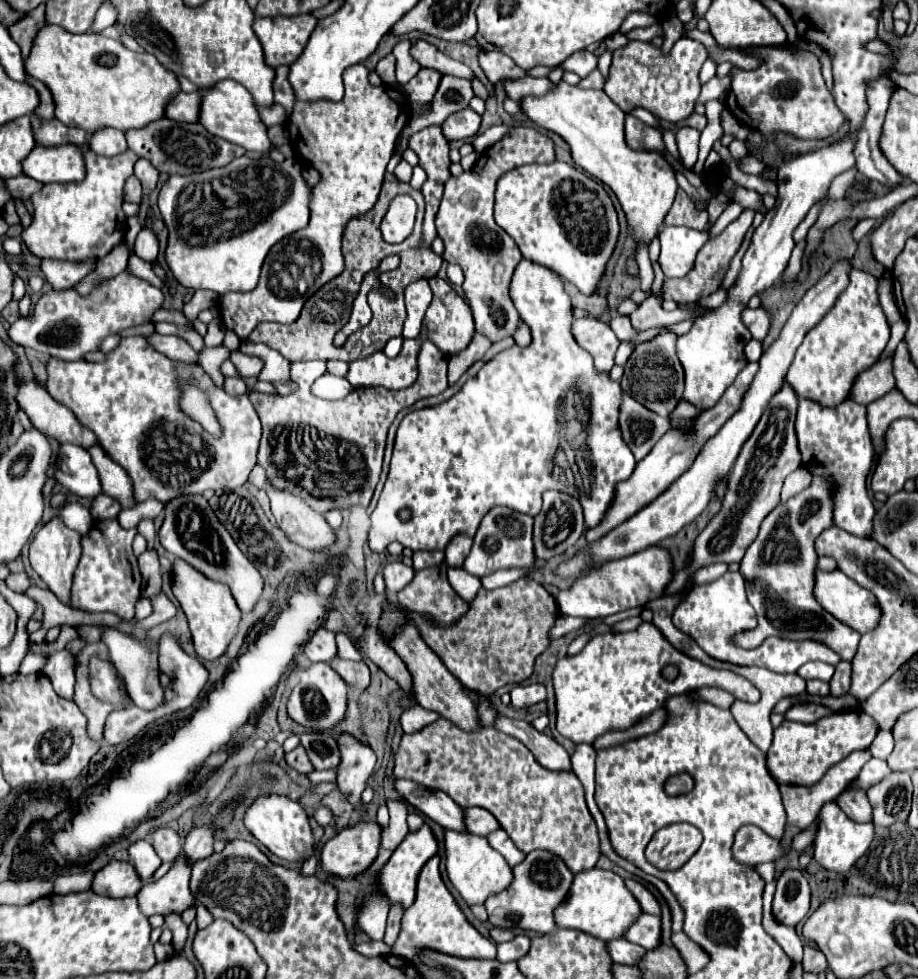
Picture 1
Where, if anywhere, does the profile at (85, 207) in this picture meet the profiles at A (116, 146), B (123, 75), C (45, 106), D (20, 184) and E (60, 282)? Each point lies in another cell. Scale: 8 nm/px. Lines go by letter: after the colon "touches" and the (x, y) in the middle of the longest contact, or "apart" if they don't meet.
A: touches (100, 153)
B: touches (72, 126)
C: touches (43, 117)
D: touches (35, 192)
E: touches (68, 261)

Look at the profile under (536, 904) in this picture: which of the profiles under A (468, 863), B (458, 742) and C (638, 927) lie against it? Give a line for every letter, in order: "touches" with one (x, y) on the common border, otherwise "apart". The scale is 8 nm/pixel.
A: touches (504, 887)
B: touches (555, 855)
C: apart

